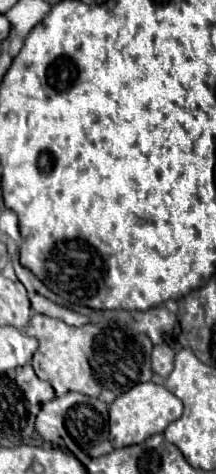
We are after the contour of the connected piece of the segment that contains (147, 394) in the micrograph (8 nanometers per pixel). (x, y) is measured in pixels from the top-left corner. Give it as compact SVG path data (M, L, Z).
M143 382L135 384L129 392L121 394L109 406L109 440L115 448L125 448L131 444L141 444L153 434L161 434L171 422L175 422L183 414L183 404L177 396L173 396L165 386Z

